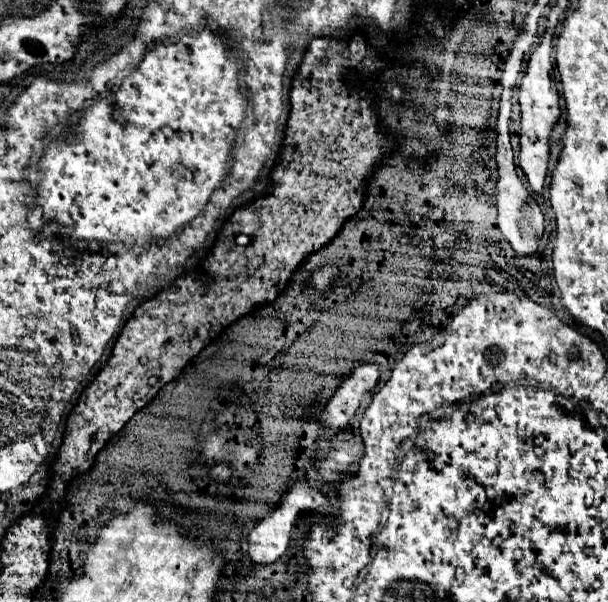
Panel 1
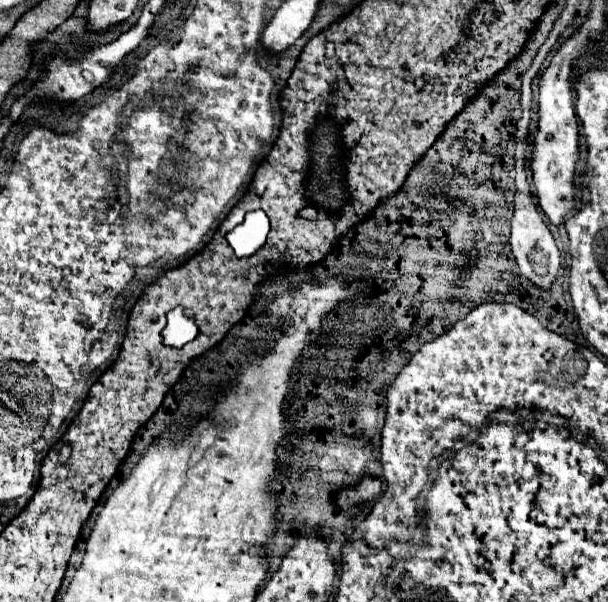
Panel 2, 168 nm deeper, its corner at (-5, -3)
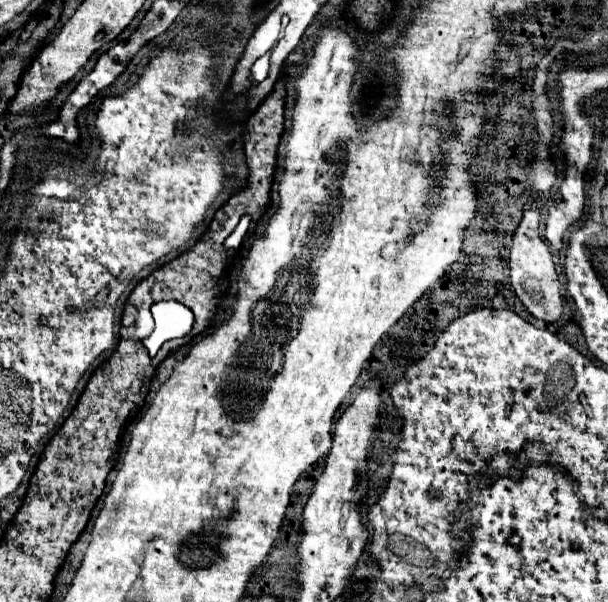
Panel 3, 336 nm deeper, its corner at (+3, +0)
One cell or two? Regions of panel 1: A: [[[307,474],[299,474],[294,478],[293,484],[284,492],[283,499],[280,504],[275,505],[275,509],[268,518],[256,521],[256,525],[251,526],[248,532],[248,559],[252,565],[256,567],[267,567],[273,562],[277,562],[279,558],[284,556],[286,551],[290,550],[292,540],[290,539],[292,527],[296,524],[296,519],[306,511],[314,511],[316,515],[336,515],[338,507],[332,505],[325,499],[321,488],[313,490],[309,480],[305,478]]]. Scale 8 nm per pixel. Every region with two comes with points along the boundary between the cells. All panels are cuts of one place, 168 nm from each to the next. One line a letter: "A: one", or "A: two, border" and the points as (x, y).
A: one

